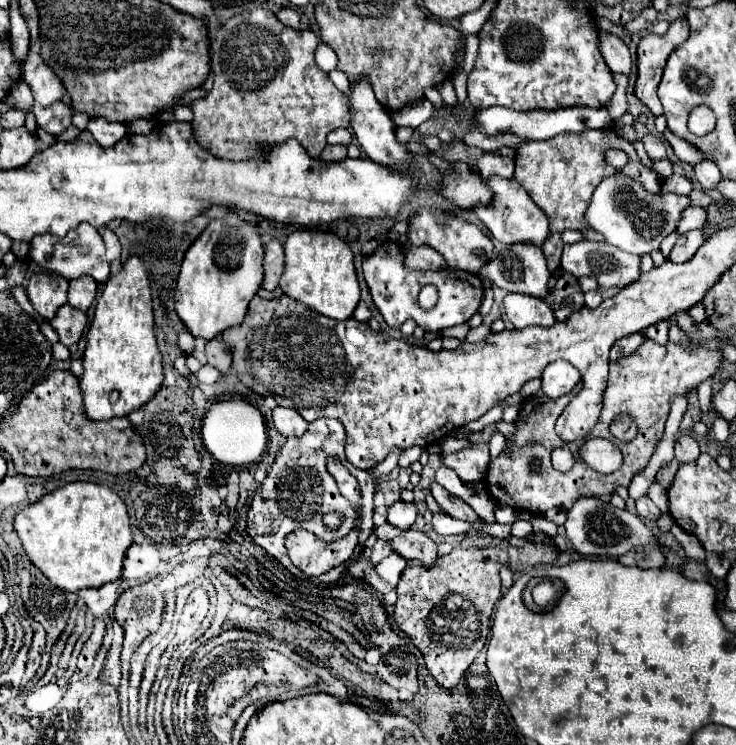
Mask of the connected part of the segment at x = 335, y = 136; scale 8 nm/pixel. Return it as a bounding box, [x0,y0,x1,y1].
[327,128,351,146]

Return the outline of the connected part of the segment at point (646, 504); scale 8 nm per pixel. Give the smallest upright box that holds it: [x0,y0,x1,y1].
[637,496,661,520]

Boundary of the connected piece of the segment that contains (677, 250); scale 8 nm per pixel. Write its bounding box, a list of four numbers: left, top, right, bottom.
[669,230,705,262]

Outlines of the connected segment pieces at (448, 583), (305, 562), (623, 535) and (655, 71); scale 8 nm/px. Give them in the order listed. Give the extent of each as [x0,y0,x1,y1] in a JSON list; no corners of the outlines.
[[395,534,559,688],[285,530,357,576],[565,498,653,558],[635,18,689,114]]

